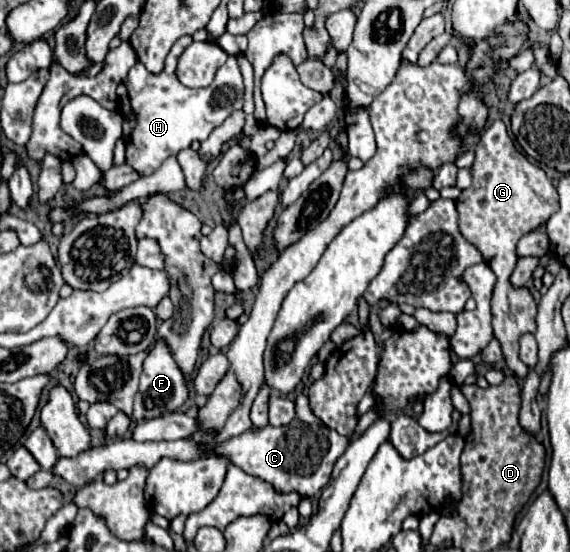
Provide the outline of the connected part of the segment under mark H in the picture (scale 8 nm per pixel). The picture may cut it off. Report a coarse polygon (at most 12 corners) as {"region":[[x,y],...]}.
{"region":[[179,38],[165,68],[137,62],[125,86],[137,126],[125,162],[139,176],[203,142],[243,108],[227,58],[207,88],[177,80]]}

